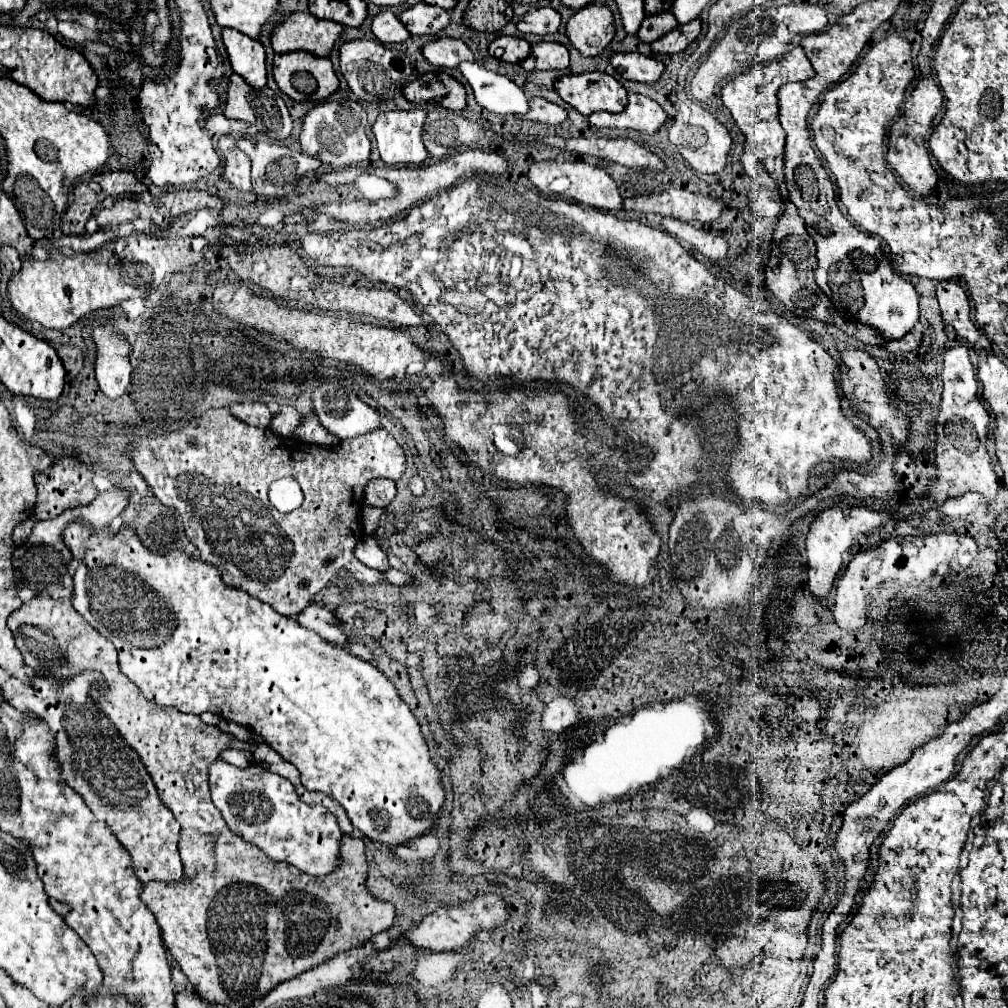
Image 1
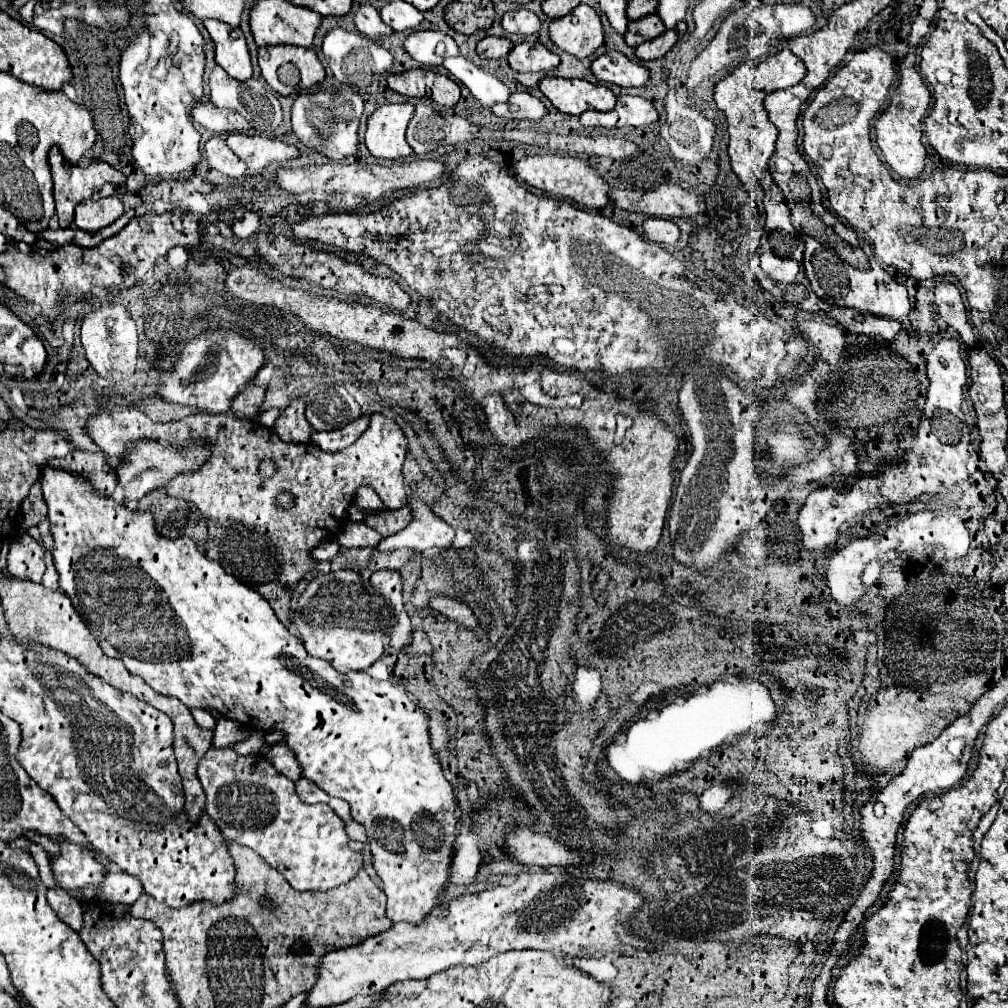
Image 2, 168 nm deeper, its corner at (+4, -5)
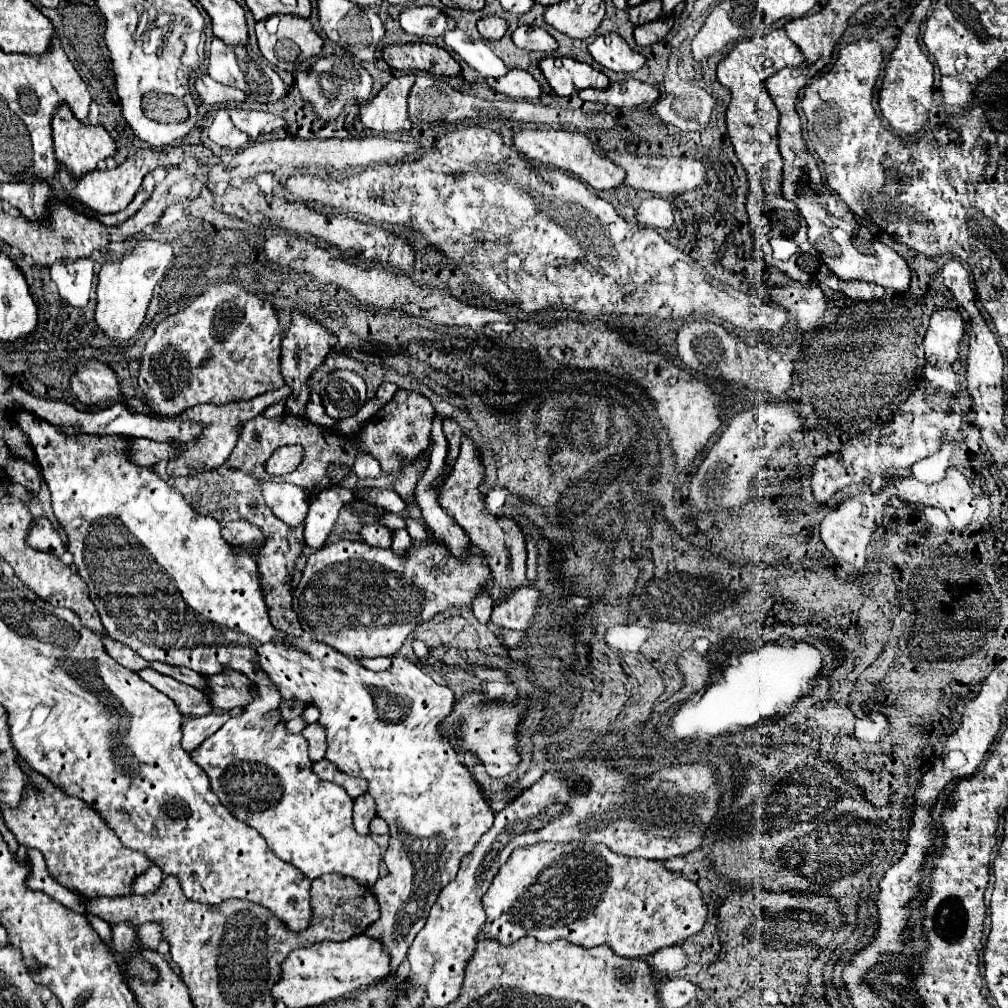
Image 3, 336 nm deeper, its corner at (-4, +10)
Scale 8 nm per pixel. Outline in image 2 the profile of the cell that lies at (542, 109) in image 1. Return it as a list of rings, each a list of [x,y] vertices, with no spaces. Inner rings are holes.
[[[512,93],[510,103],[494,105],[492,111],[502,119],[532,119],[532,121],[538,121],[548,113],[544,103],[530,93]]]

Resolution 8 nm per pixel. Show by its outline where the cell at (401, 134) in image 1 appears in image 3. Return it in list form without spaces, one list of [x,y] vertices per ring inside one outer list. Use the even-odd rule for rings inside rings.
[[[414,74],[394,76],[370,102],[358,104],[364,126],[378,132],[408,132],[408,92],[414,84]]]

